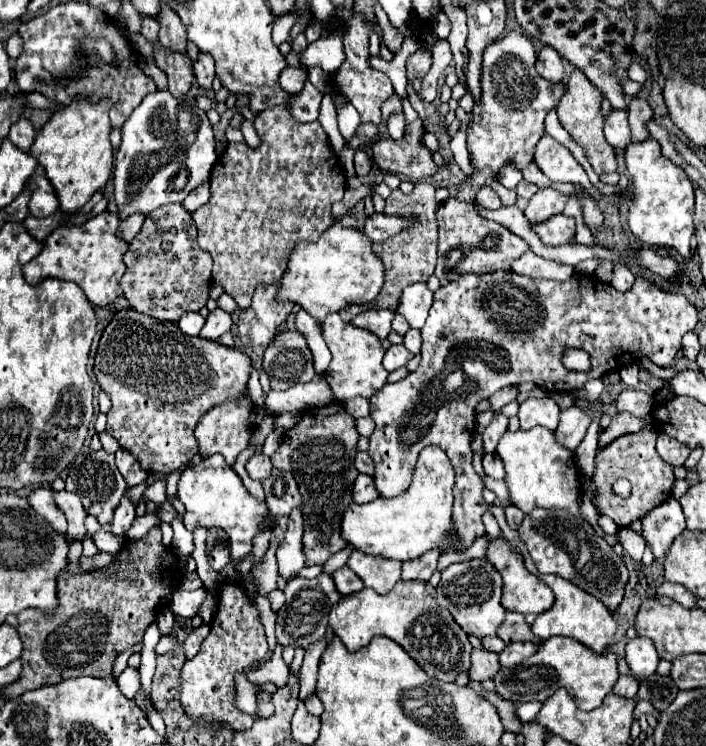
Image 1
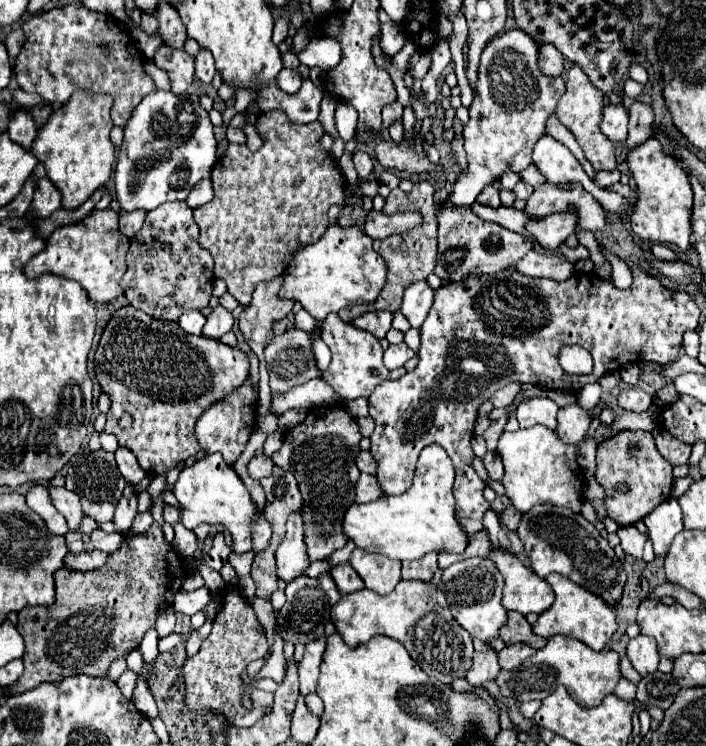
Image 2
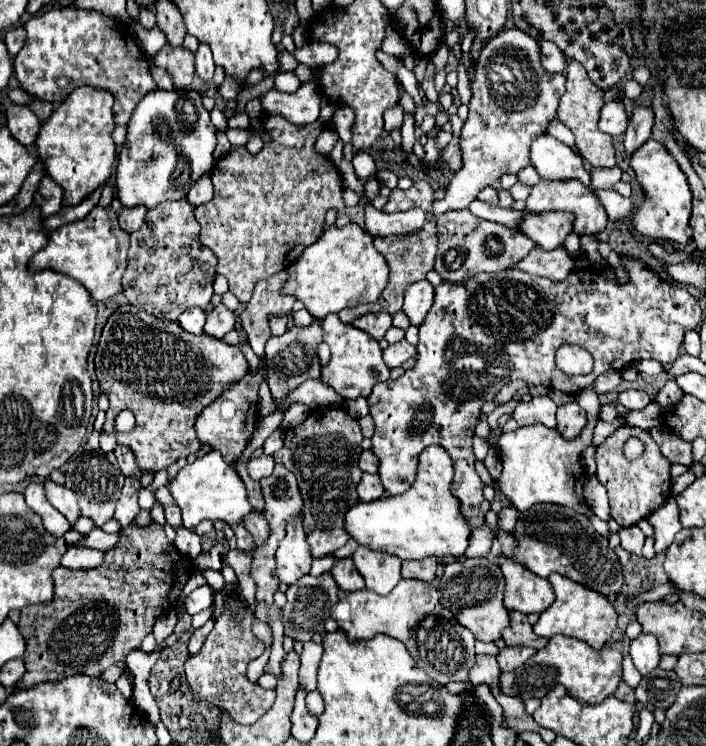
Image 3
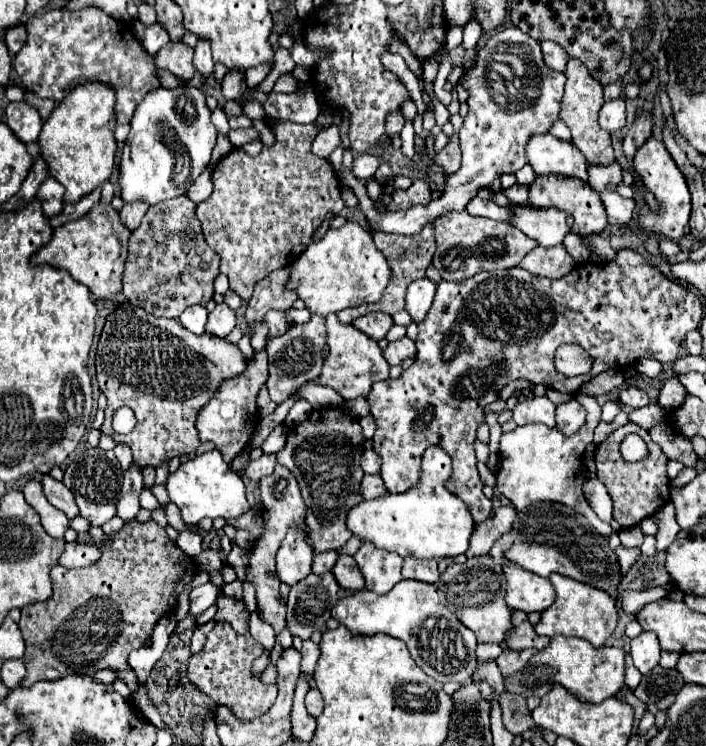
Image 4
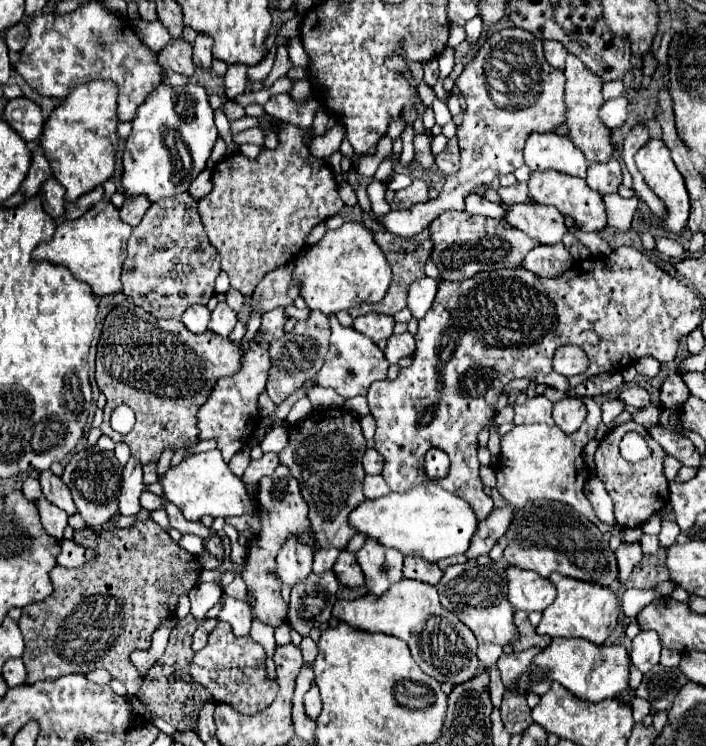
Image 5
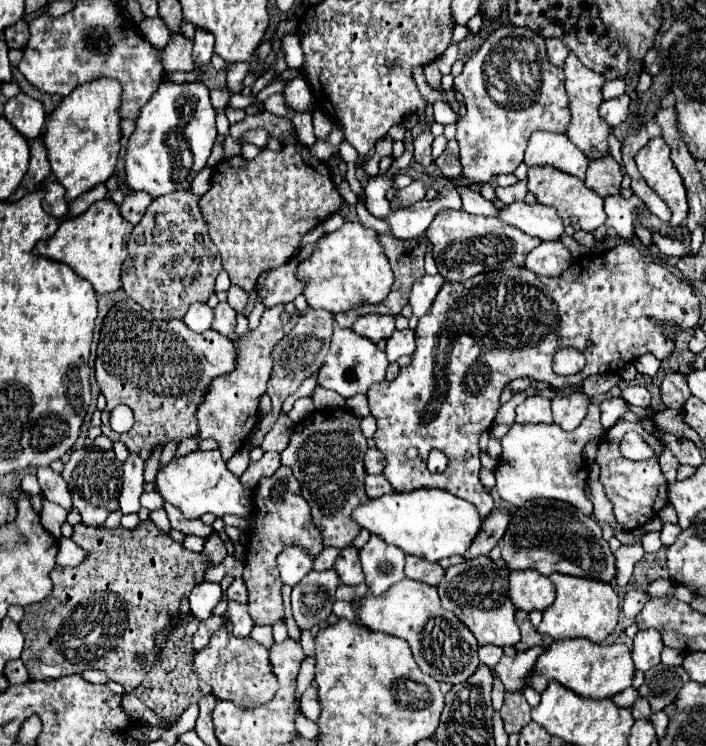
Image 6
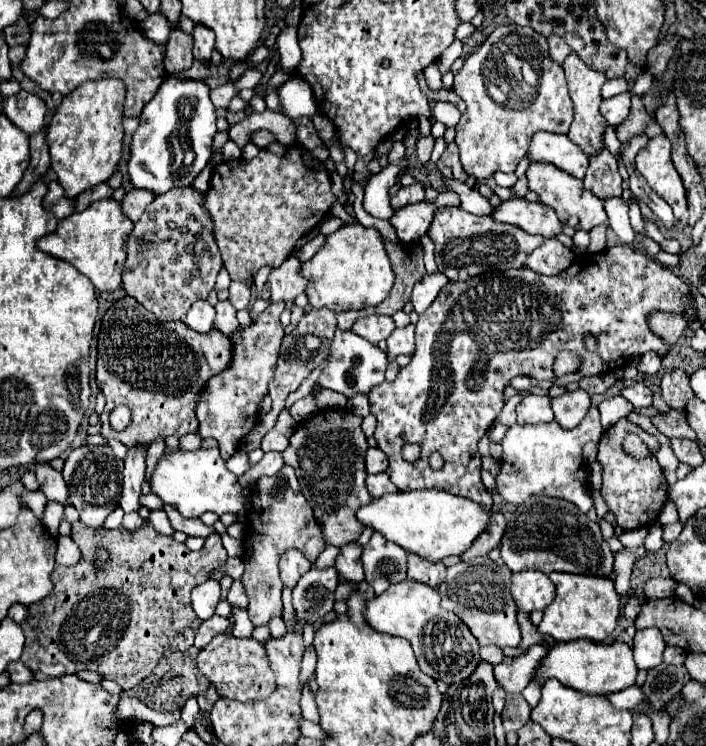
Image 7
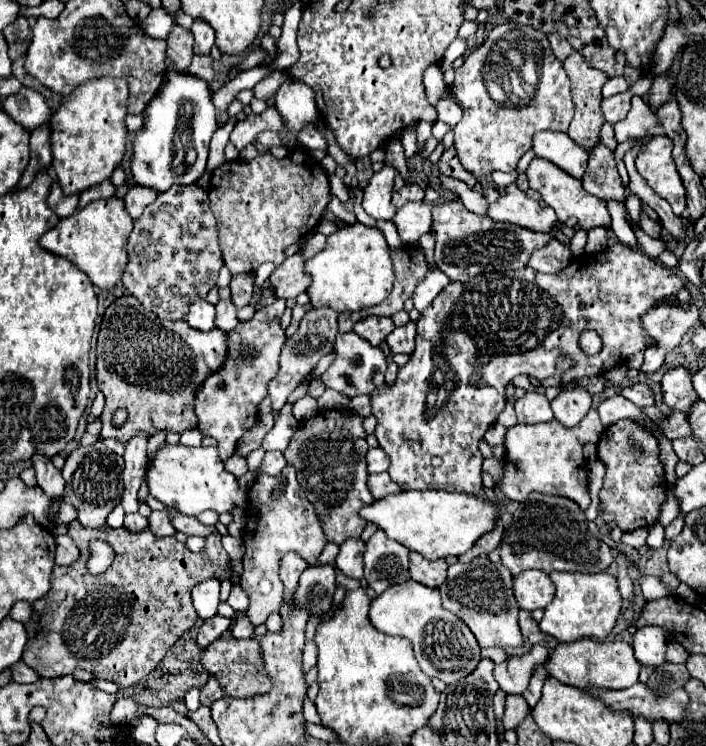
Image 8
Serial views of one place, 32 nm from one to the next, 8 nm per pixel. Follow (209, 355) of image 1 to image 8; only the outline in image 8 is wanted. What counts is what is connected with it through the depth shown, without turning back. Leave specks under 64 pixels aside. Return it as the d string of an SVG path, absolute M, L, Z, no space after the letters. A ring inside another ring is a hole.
M124 294L116 298L104 312L100 334L98 334L98 360L96 360L96 382L106 396L106 406L102 412L102 438L116 438L126 444L138 430L146 430L150 436L156 430L184 432L196 426L194 414L194 392L204 382L206 376L216 372L224 362L224 332L212 328L200 332L188 326L186 320L160 320L154 312L146 310L134 296ZM118 408L126 408L128 418L122 426L114 426L112 418Z

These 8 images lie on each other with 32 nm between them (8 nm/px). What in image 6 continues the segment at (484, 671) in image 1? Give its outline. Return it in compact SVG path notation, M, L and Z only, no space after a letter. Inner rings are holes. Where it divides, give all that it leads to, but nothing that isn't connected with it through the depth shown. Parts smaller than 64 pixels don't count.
M494 676L494 690L492 690L492 706L494 706L494 710L496 712L500 712L500 708L502 708L502 704L504 704L504 686L496 680L496 676Z

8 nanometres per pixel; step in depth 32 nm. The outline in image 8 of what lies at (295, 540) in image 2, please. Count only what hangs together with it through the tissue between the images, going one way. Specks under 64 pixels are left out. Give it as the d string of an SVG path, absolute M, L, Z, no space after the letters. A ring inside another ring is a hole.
M288 552L280 560L280 580L284 582L284 588L290 592L290 596L294 596L294 592L298 588L298 578L304 568L308 568L308 564L294 552Z

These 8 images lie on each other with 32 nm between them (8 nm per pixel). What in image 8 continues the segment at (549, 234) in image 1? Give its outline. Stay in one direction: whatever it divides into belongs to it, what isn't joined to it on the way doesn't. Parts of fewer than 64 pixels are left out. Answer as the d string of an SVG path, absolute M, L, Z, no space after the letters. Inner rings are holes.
M508 184L504 194L494 204L488 204L486 214L496 222L512 222L540 232L550 232L556 222L552 208L540 208L538 200L528 198L516 184Z

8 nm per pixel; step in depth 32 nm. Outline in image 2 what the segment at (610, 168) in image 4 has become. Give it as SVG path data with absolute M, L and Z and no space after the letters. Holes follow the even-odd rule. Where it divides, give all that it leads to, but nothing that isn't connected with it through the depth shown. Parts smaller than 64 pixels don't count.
M598 170L596 172L596 178L594 178L594 184L600 186L600 188L608 188L612 184L616 184L620 180L620 170Z

